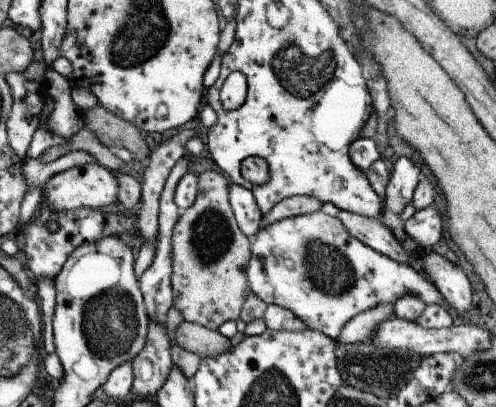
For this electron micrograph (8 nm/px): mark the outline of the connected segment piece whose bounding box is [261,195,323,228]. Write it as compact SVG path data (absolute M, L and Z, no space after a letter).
M292 196L283 199L278 202L266 216L264 216L261 221L261 226L270 226L278 220L283 220L284 218L292 218L292 216L299 216L302 214L313 214L314 212L319 212L323 208L323 203L314 198L314 196Z

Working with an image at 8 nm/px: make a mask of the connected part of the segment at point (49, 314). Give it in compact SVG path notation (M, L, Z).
M38 278L38 304L41 309L42 318L42 334L44 334L44 349L46 353L54 354L56 352L53 334L53 318L56 308L56 292L55 283L52 282L52 278Z

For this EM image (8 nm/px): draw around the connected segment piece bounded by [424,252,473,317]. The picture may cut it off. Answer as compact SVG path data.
M432 252L424 258L424 271L428 273L428 279L432 280L438 292L444 296L449 308L453 308L458 316L464 317L472 304L473 292L463 269Z

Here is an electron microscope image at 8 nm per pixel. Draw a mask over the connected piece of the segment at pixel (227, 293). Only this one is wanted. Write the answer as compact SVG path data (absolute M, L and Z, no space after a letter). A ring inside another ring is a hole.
M217 169L198 174L198 193L195 202L181 212L172 232L171 288L173 306L183 321L197 323L217 331L224 322L240 318L242 304L251 293L247 282L248 264L251 256L251 240L240 232L229 204L229 180Z

